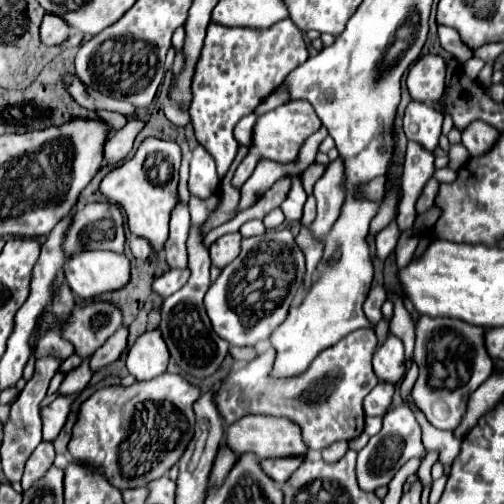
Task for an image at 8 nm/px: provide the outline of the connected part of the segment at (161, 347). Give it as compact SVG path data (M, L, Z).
M146 330L132 344L126 358L126 368L136 376L136 380L150 380L166 372L168 358L170 354L160 330Z

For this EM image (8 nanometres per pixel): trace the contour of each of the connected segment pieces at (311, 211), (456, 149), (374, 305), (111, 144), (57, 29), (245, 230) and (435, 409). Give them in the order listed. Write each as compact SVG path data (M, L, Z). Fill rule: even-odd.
M308 196L306 206L304 206L304 216L302 216L302 224L312 224L312 220L316 218L316 198Z
M450 144L450 164L448 164L448 168L452 168L452 170L456 170L462 162L466 162L468 160L468 150L462 146L462 144Z
M374 286L374 288L370 288L368 298L366 298L366 302L364 302L364 314L366 314L366 318L368 318L372 324L376 324L376 322L382 318L380 308L382 308L384 300L386 300L386 290L384 290L384 286Z
M132 116L132 120L128 120L128 124L122 130L114 132L104 146L104 164L116 164L124 160L130 154L134 138L140 134L144 124L146 124L144 120Z
M46 14L40 24L40 42L46 46L58 46L68 38L70 30L66 22L56 14Z
M248 220L246 224L242 224L242 228L240 228L240 234L244 236L244 238L248 238L248 236L256 236L256 234L262 234L264 232L264 224L262 224L262 220Z
M420 316L414 360L420 366L420 376L412 390L418 408L434 428L456 430L466 414L468 396L494 372L494 362L484 348L484 330L456 318Z

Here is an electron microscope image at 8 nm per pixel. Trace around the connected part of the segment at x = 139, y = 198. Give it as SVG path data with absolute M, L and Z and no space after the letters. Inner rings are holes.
M146 138L136 154L124 160L120 166L110 170L100 182L100 194L104 194L112 204L124 208L128 218L128 228L134 236L150 240L150 246L162 252L168 238L170 212L178 202L178 168L180 168L180 148L176 142L166 142L158 138Z

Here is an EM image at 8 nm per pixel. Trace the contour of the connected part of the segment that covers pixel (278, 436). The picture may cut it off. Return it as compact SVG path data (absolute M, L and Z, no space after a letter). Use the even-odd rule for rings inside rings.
M244 416L226 428L226 446L232 452L254 452L258 458L276 458L276 456L306 456L308 448L302 442L300 428L286 420L274 416Z

